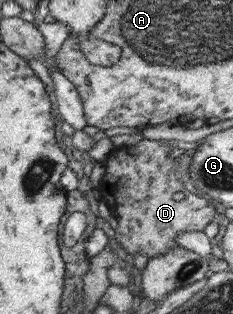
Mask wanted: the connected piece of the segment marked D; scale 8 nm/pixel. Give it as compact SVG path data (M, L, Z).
M138 137L136 144L133 144L133 146L113 147L104 160L105 174L103 174L103 177L97 185L97 192L100 197L105 198L105 203L109 206L109 210L113 210L113 214L117 214L117 228L114 229L115 236L113 240L119 243L119 247L128 251L129 254L134 255L139 251L141 254L146 254L148 259L153 258L153 256L161 256L161 254L165 254L165 252L169 252L169 250L178 246L175 242L178 232L202 231L203 228L213 220L213 216L215 216L215 206L211 201L186 191L185 188L181 186L181 182L177 181L175 172L177 172L179 164L177 164L175 158L169 157L169 150L168 144L165 144L165 142L161 140L143 140Z

